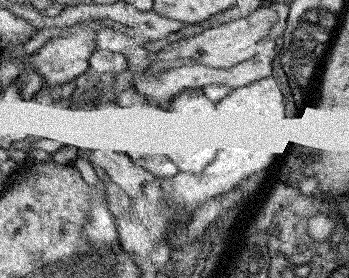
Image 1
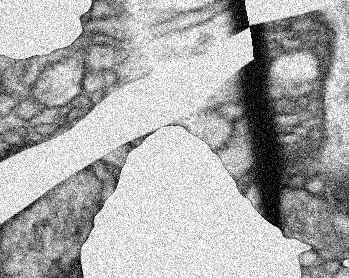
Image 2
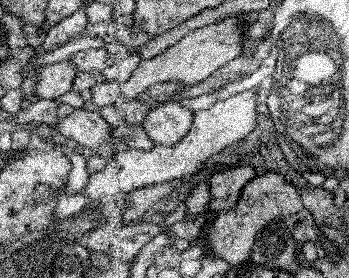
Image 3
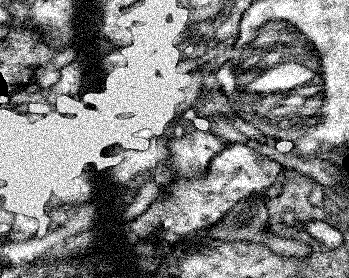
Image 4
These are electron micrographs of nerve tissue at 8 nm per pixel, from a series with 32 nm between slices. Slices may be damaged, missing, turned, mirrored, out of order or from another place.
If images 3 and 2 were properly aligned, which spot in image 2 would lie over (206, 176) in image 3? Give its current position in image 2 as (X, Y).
(245, 183)

